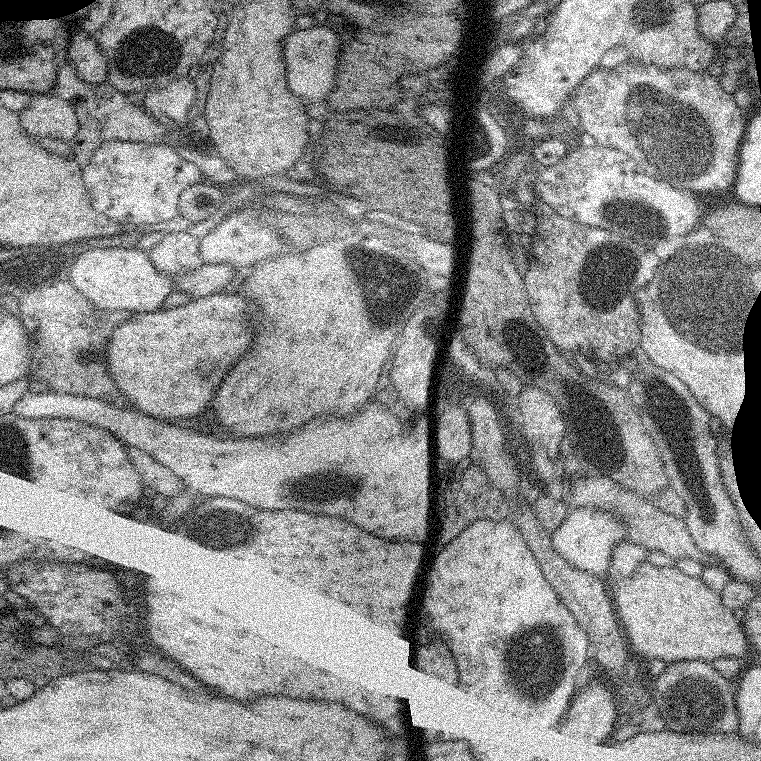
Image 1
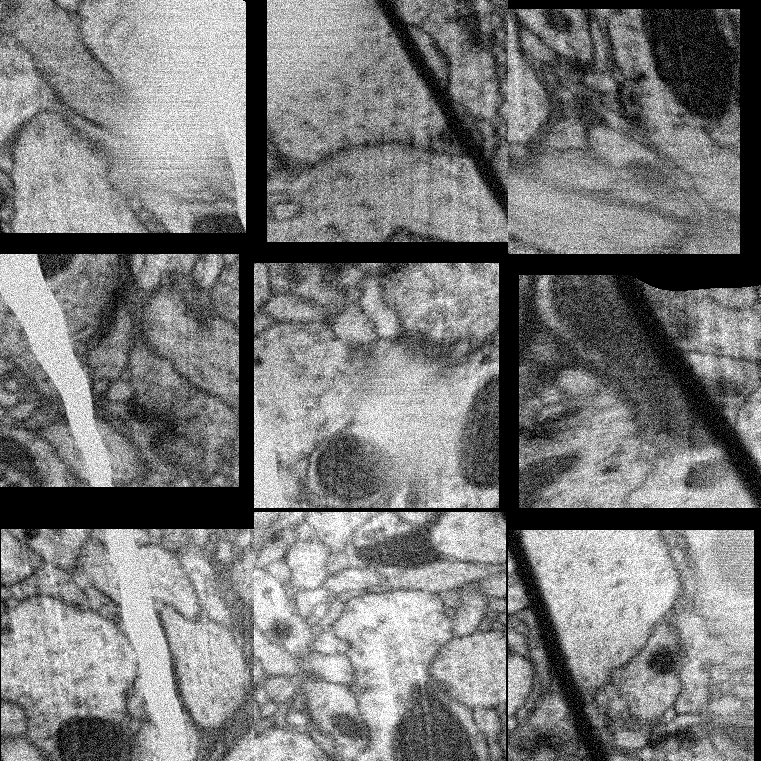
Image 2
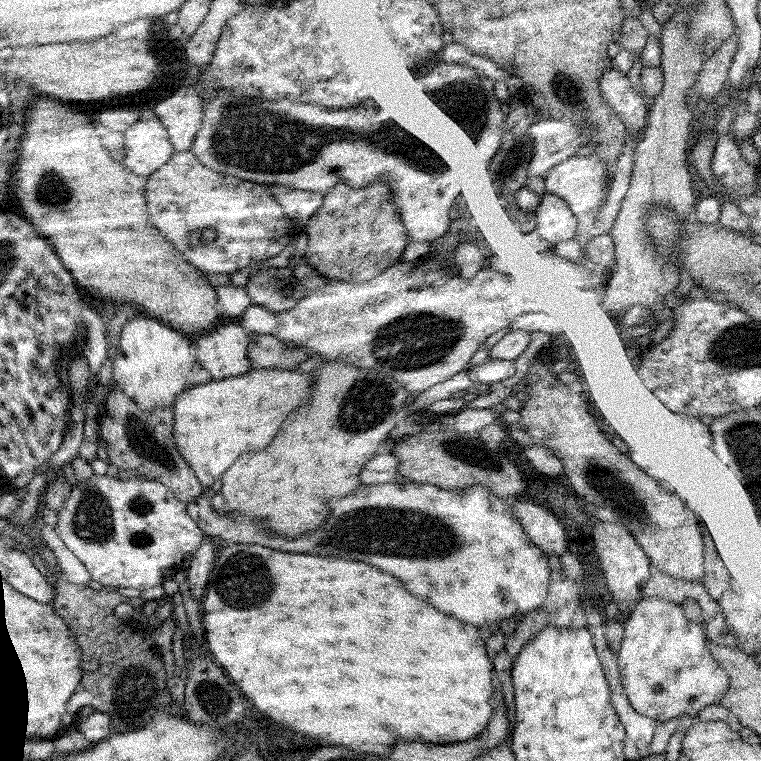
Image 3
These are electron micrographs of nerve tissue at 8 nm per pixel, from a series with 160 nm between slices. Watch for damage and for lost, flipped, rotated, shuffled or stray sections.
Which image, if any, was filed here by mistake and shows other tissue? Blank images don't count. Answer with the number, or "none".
none

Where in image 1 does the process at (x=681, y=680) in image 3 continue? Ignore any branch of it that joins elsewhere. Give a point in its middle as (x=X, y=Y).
(x=585, y=538)

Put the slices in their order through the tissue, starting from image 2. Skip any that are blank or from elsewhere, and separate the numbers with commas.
2, 1, 3

